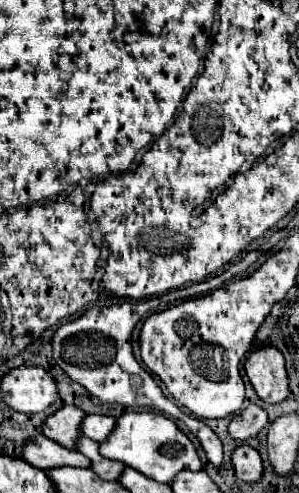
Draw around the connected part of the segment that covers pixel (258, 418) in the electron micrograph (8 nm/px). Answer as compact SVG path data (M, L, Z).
M249 404L245 410L237 412L227 430L229 430L229 436L235 438L235 440L247 440L251 436L257 436L259 430L267 424L267 412L261 408L261 406L255 406L255 404Z

